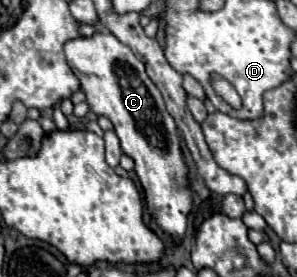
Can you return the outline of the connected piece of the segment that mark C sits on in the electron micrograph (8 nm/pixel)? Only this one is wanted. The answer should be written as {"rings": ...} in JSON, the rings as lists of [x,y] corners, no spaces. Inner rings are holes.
{"rings":[[[96,32],[92,36],[68,40],[64,52],[72,72],[86,92],[90,110],[112,120],[124,154],[136,162],[136,174],[142,182],[146,202],[160,228],[172,234],[176,242],[182,240],[186,232],[186,216],[192,208],[192,194],[186,178],[188,168],[180,152],[180,134],[174,118],[166,112],[162,94],[148,78],[144,64],[110,32]]]}

